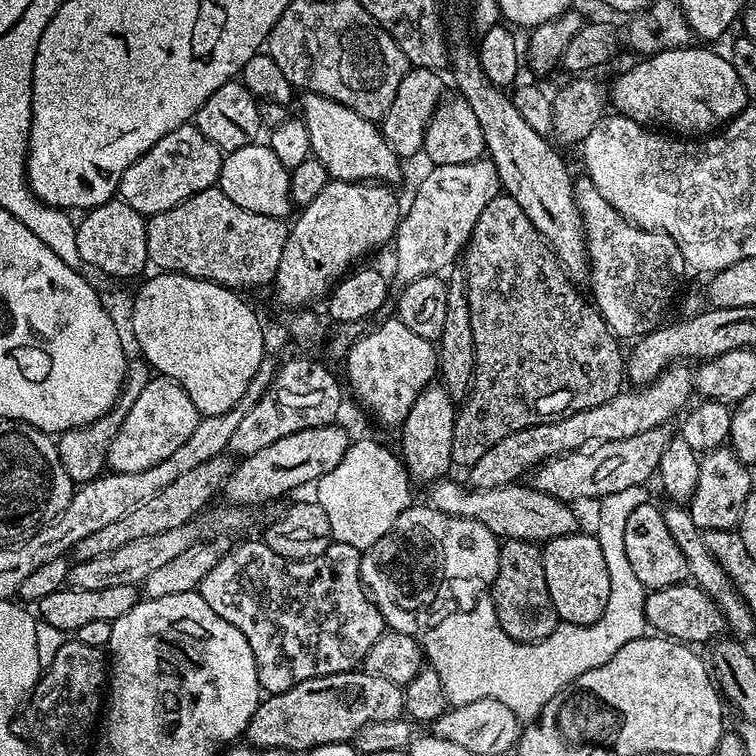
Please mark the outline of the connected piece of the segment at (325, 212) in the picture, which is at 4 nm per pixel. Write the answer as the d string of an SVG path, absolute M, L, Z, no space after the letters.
M332 180L314 202L299 209L300 217L291 221L282 262L278 262L274 281L278 303L285 304L288 310L312 306L319 296L320 299L327 297L333 284L353 266L359 265L367 252L395 237L402 204L388 188L391 187L384 182Z

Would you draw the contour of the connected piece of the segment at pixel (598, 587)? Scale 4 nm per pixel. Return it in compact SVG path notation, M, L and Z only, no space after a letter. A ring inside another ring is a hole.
M577 530L571 536L559 536L547 541L542 548L544 565L546 566L546 586L550 586L550 598L554 602L556 615L565 624L593 624L594 622L598 622L598 618L602 618L602 610L606 610L606 598L610 598L610 570L606 566L606 557L602 554L602 546L598 546L595 535L588 534L588 536L583 536L582 532Z

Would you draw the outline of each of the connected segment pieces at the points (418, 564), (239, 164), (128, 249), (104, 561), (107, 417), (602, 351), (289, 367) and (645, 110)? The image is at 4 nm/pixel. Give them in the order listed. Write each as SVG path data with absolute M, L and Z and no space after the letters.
M416 502L398 514L391 530L361 555L360 581L391 631L416 636L438 626L442 615L440 604L452 604L448 606L465 612L491 589L498 574L500 546L501 541L482 522L442 514L442 510L434 510L427 503Z
M253 142L225 155L218 186L222 190L222 194L226 194L226 198L230 198L230 202L234 202L234 206L242 206L242 210L254 210L254 214L284 218L287 217L287 212L293 211L294 208L288 193L289 175L289 168L282 166L282 162L278 162L278 154L274 154L274 150L268 147L267 143Z
M113 198L102 206L87 209L84 216L76 224L76 241L78 254L85 265L97 268L108 276L117 276L120 280L128 280L139 274L143 268L149 267L148 251L146 250L145 217L134 210L124 200Z
M183 524L174 530L166 530L166 534L154 534L150 538L138 538L134 542L126 542L122 550L110 550L110 554L102 554L102 558L76 560L69 567L67 587L78 590L106 590L109 586L143 585L146 578L154 570L158 570L165 562L178 558L182 550L194 546L201 539L200 532L192 524Z
M140 358L129 359L128 372L124 376L124 387L120 396L116 399L116 405L106 414L102 414L102 418L98 418L86 426L71 428L59 433L56 440L58 458L62 458L62 466L66 470L66 474L70 474L73 485L79 486L89 483L100 477L108 468L110 442L114 442L118 430L122 430L122 422L126 418L126 414L130 414L130 406L134 406L138 394L142 394L142 390L147 386L149 379L150 369L147 363Z
M506 195L495 196L490 202L486 202L486 210L478 214L478 222L474 222L474 230L468 236L468 243L462 251L462 271L464 281L468 287L468 301L470 302L470 330L474 334L474 378L472 389L468 392L467 400L459 405L454 422L454 442L452 443L453 465L461 464L464 470L471 468L490 446L502 442L510 434L518 430L526 430L535 424L543 424L547 421L566 416L570 412L581 412L594 406L602 406L602 402L610 402L619 394L626 384L626 356L620 347L621 341L608 328L608 323L602 318L602 314L579 292L577 285L568 277L568 273L558 262L558 258L552 253L552 247L538 234L534 222L526 218L522 206L514 202L514 198Z
M300 356L297 360L288 360L277 367L272 384L239 423L238 430L234 431L234 436L229 440L228 448L237 457L243 458L262 450L262 446L270 446L270 442L278 442L278 438L286 438L286 434L337 423L336 415L339 412L340 384L335 374L326 365Z
M711 47L667 48L664 52L655 52L653 56L641 59L641 64L628 68L616 81L610 84L610 104L619 115L629 116L634 122L645 126L655 126L660 130L671 130L688 138L700 138L719 129L737 116L746 107L744 88L727 55L719 56L711 52Z

